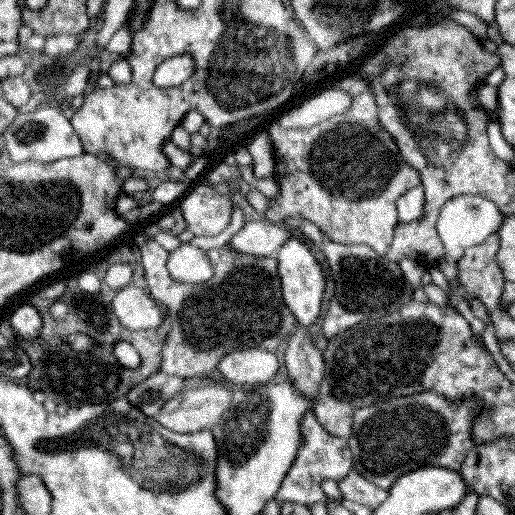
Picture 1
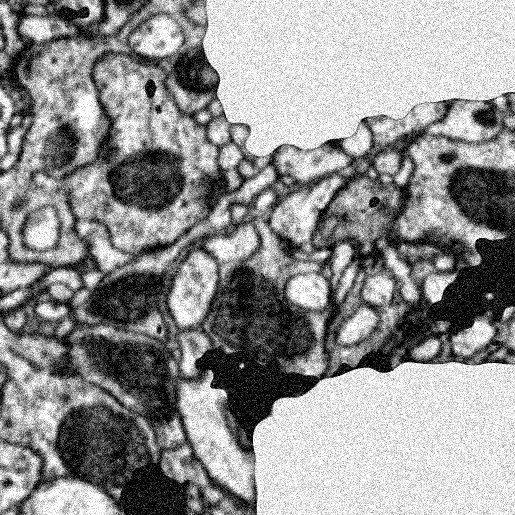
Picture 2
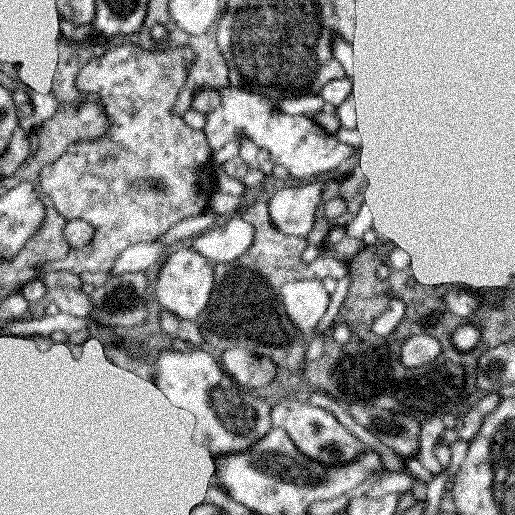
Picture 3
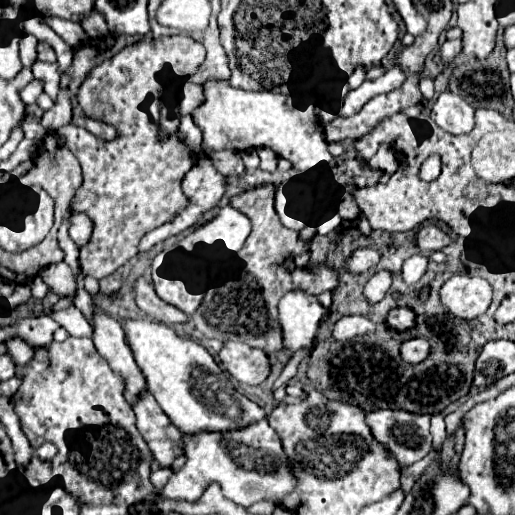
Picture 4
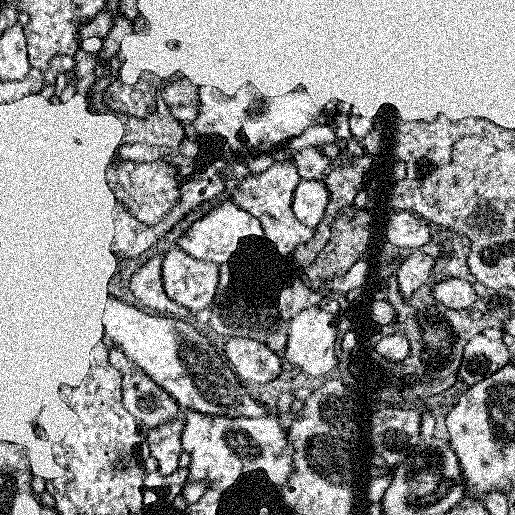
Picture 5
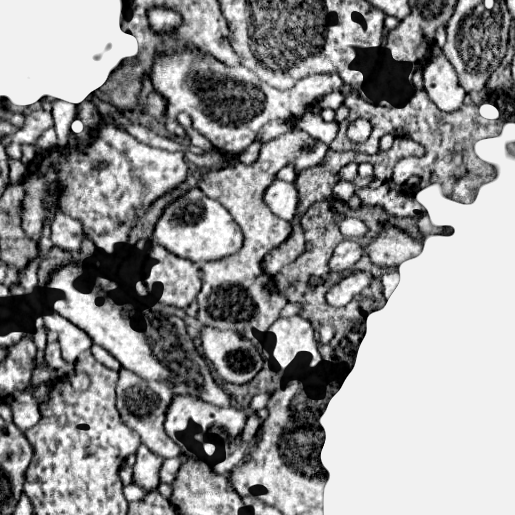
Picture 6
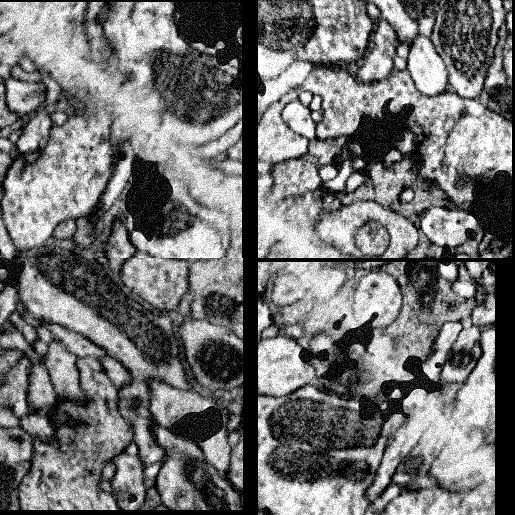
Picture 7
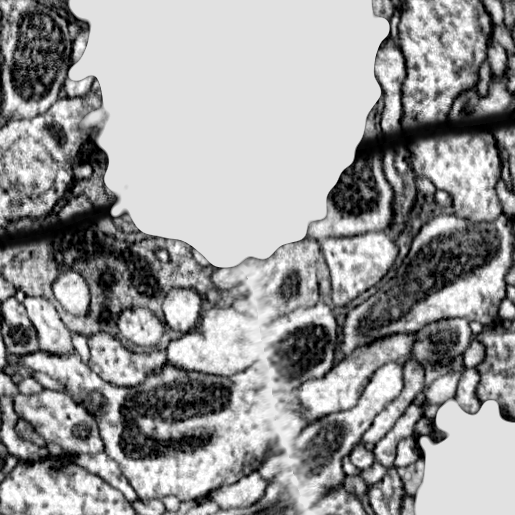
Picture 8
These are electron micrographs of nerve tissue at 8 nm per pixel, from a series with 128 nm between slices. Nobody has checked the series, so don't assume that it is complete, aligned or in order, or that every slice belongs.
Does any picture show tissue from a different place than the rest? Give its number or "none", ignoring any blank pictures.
none

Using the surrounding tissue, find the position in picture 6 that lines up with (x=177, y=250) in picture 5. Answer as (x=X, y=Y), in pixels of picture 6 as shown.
(x=166, y=249)

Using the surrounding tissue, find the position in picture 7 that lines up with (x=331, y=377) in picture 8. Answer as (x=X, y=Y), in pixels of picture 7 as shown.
(x=176, y=383)

